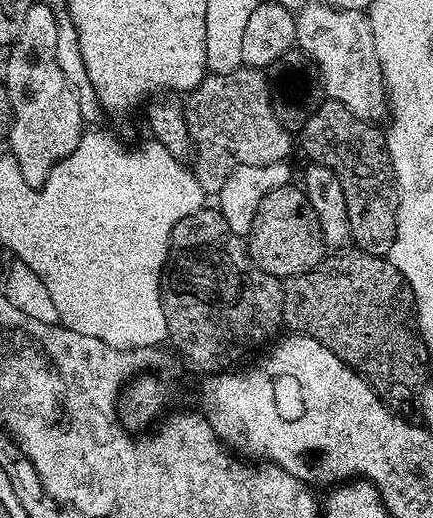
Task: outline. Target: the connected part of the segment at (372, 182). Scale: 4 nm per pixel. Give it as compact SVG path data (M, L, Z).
M324 98L323 104L305 121L301 138L303 151L311 158L312 164L320 163L325 169L333 169L341 189L345 189L345 205L349 209L349 229L351 242L358 250L370 255L390 256L393 237L397 237L397 209L399 194L395 188L395 174L391 168L391 159L387 156L387 140L384 132L379 131L374 122L357 117L345 109L336 99Z

